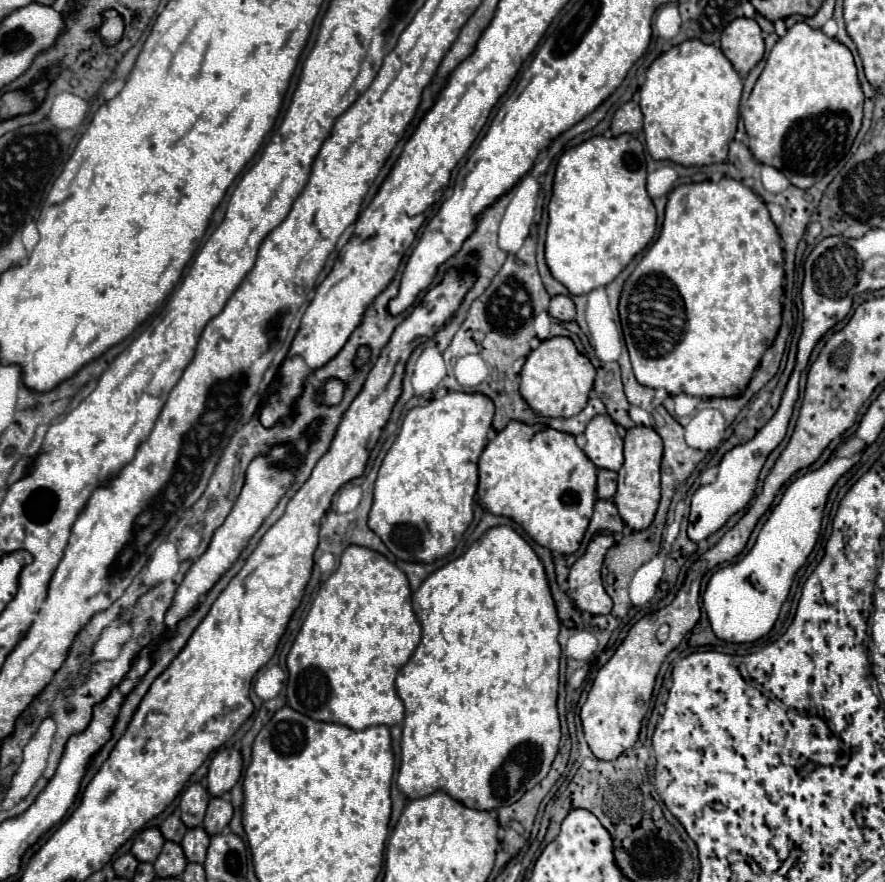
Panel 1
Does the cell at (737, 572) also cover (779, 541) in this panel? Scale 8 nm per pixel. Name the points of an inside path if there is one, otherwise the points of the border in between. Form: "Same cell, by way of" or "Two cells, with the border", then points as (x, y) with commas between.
Same cell, by way of (758, 557)

